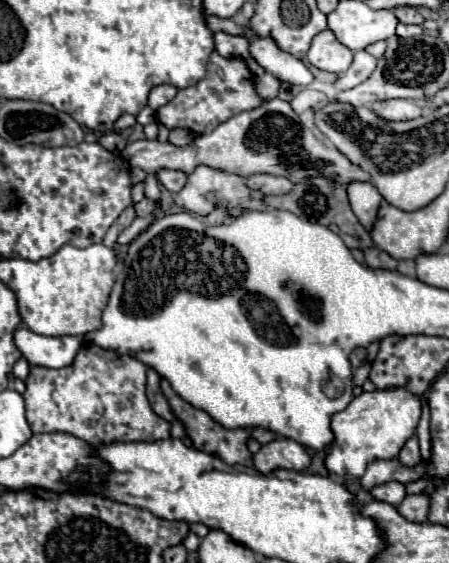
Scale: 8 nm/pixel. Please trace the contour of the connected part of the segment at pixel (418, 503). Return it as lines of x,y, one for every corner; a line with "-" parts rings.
408,494
398,506
398,514
402,514
408,522
426,522
430,500
426,494

